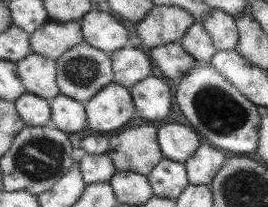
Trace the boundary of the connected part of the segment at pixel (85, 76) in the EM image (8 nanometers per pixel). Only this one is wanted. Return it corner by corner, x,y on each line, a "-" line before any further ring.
84,41
57,59
61,93
85,103
115,81
109,53

